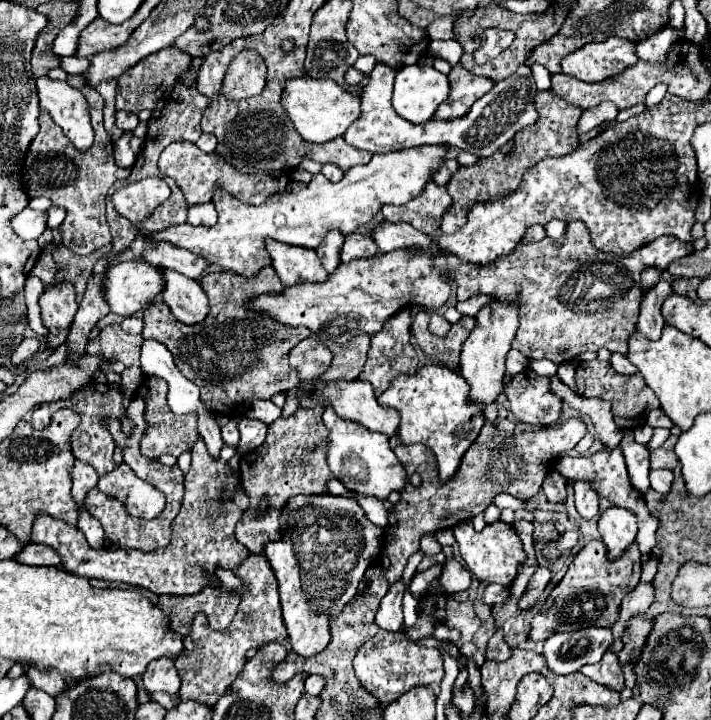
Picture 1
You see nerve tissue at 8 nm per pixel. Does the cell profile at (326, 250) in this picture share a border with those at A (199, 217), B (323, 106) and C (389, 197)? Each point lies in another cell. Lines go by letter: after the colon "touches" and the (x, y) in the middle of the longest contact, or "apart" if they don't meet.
A: apart
B: apart
C: touches (328, 234)

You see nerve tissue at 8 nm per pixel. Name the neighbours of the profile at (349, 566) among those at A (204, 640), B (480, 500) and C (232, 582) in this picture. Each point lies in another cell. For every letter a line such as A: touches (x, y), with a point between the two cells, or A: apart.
A: touches (278, 594)
B: touches (380, 543)
C: apart

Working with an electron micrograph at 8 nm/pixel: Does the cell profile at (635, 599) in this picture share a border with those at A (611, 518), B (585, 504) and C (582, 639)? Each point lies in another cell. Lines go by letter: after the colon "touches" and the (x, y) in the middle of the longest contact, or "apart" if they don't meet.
A: apart
B: apart
C: touches (612, 635)

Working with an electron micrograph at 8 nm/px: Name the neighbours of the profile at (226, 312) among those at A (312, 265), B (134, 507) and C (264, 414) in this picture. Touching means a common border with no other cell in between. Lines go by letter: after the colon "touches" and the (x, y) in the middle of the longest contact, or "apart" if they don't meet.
A: touches (276, 275)
B: apart
C: touches (253, 400)

